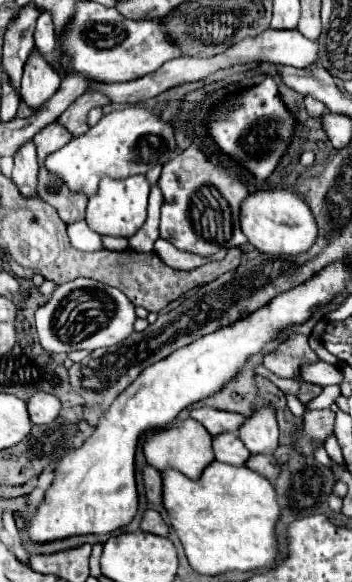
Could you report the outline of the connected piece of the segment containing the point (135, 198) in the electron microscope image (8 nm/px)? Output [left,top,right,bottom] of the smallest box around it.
[86,174,150,238]

